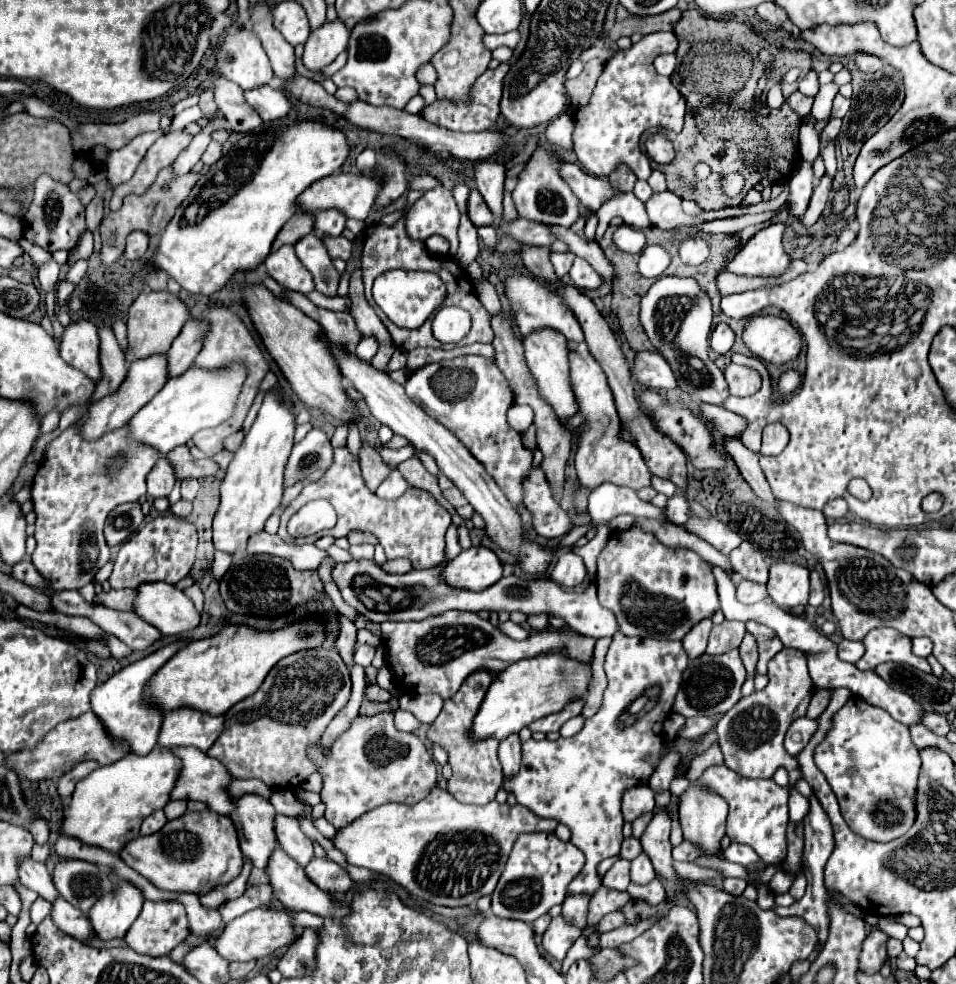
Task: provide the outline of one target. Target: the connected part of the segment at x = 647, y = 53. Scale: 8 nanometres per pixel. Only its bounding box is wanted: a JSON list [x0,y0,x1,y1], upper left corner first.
[575,33,685,179]

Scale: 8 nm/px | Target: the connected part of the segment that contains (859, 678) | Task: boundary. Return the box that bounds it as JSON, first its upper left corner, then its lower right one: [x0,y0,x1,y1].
[713,567,925,725]

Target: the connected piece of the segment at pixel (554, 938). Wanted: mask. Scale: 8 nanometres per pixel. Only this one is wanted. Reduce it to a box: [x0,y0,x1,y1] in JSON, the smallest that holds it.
[543,915,583,961]

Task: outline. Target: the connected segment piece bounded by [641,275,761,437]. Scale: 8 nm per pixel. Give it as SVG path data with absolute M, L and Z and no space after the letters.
M675 277L673 279L663 279L663 287L651 285L649 293L641 299L641 323L651 339L651 343L659 349L659 353L671 363L671 369L675 371L679 389L689 393L689 397L695 397L695 401L701 403L713 403L713 405L701 405L701 417L711 423L723 437L739 437L747 429L747 421L737 415L727 411L723 401L731 395L735 397L749 397L759 391L761 379L759 373L751 367L735 365L731 363L723 371L709 359L709 333L711 333L711 319L713 319L713 309L711 309L711 299L707 293L699 287L699 283L693 277Z

